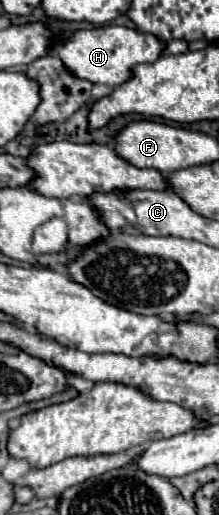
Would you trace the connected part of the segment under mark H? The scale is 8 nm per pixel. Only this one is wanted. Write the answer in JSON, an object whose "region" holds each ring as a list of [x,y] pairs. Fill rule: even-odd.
{"region":[[[100,26],[92,30],[64,32],[64,36],[68,36],[68,40],[64,40],[56,52],[60,54],[60,60],[64,60],[66,68],[84,80],[112,88],[130,80],[136,64],[156,62],[166,48],[166,42],[158,40],[154,34],[144,34],[126,26]]]}

